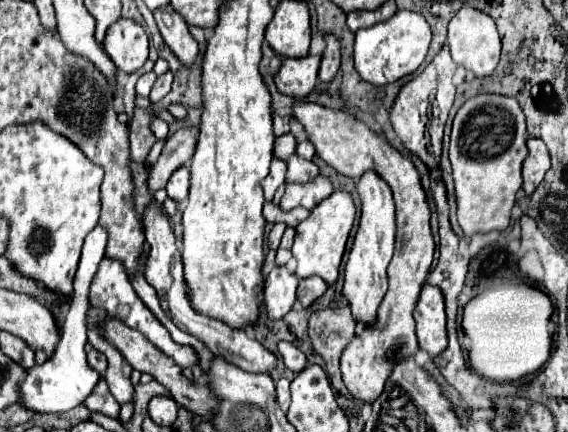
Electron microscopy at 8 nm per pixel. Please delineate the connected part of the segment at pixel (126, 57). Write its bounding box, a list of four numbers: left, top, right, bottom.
[104,17,148,73]

